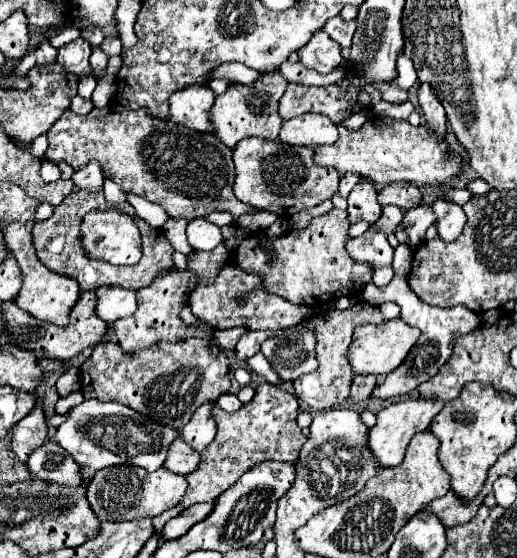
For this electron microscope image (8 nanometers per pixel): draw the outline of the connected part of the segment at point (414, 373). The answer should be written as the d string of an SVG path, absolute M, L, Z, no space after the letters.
M394 276L391 282L385 288L377 288L373 284L367 284L361 298L367 304L383 304L385 300L397 302L401 306L401 320L409 326L415 326L421 330L421 338L415 344L415 350L411 350L411 354L407 356L407 362L403 362L403 366L399 366L399 370L393 370L391 374L383 376L383 380L379 382L379 386L375 386L371 398L379 398L379 400L387 400L387 398L395 398L395 396L403 396L409 394L413 390L417 390L417 386L421 382L425 382L427 378L435 376L439 372L439 368L449 360L451 352L453 352L453 342L463 336L473 332L479 324L481 324L481 316L467 310L467 306L457 306L457 308L437 308L437 306L427 306L423 300L419 300L415 293L409 288L407 280L399 276Z

